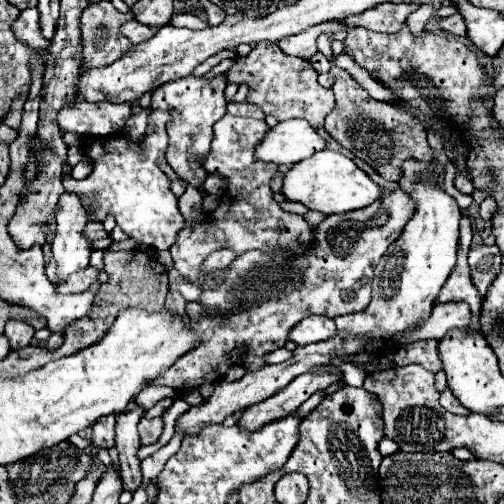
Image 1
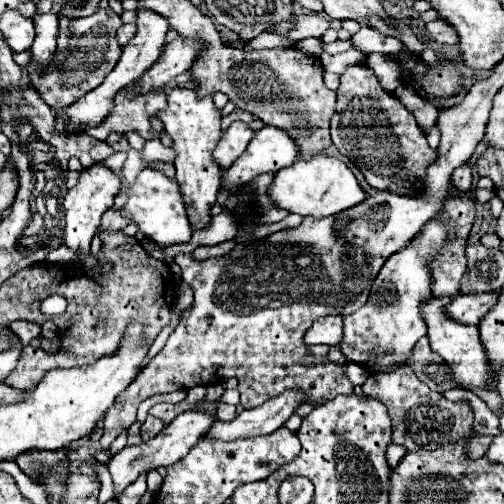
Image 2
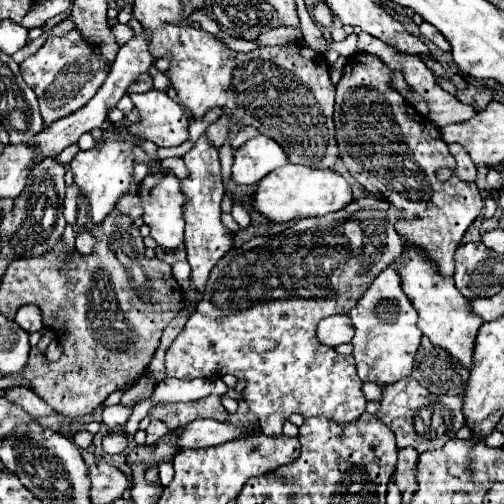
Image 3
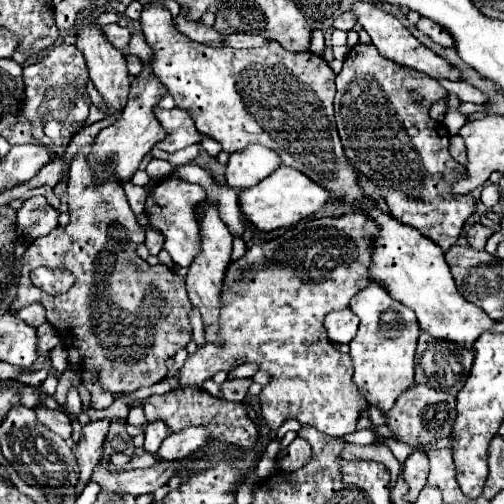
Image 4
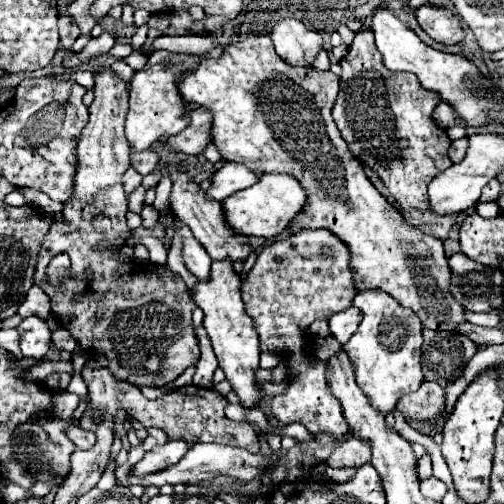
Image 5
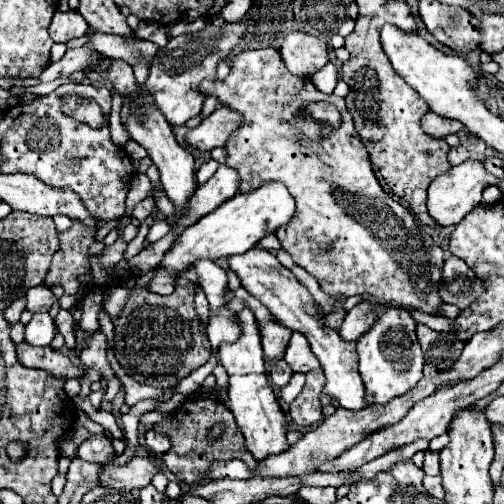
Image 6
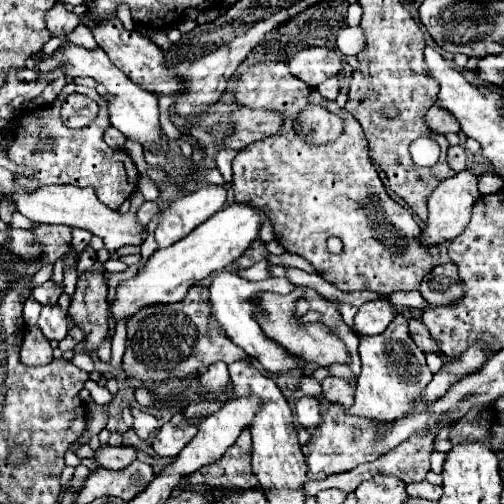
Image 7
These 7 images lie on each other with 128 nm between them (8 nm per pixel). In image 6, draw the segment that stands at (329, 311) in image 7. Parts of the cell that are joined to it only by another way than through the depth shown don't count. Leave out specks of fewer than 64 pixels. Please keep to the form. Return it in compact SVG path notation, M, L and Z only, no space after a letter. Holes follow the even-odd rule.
M252 248L246 254L230 256L228 262L230 262L230 268L242 278L242 286L254 298L258 298L278 318L278 322L282 326L296 330L296 332L302 332L306 336L310 346L312 346L312 352L318 356L318 360L322 364L326 380L328 380L324 392L334 396L342 408L348 408L348 410L366 408L364 384L362 384L362 378L358 374L356 342L347 342L340 337L338 329L326 327L324 316L321 316L316 310L316 302L310 296L310 292L306 290L306 286L300 284L296 280L296 276L276 260L274 254L270 254L262 248Z

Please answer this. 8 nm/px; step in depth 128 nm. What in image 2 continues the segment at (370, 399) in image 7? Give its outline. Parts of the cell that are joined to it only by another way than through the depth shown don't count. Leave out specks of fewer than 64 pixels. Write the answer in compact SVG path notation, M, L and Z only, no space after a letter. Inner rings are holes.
M446 216L426 222L422 234L404 250L392 254L382 266L372 284L368 302L354 314L344 316L344 340L340 348L350 362L378 372L394 372L410 360L412 348L422 336L426 336L420 306L432 296L428 264L434 260L434 252L446 244L446 222Z

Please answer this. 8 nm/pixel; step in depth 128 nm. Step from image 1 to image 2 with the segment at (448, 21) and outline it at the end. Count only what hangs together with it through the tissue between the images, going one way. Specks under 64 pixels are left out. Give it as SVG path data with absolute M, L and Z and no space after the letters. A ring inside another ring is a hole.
M434 20L434 22L428 22L426 24L426 30L428 34L440 42L440 44L456 44L458 42L458 34L454 32L452 26L444 24L444 20Z

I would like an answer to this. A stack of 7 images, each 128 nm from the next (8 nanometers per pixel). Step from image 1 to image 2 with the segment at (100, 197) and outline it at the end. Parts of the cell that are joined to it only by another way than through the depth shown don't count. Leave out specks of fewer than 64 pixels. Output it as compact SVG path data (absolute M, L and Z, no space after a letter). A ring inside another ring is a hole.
M116 152L114 156L110 156L110 158L106 160L108 168L112 168L112 172L114 172L118 178L122 178L122 182L124 182L124 176L122 176L122 164L124 164L124 160L126 160L126 154L124 154L124 152ZM144 168L138 174L136 182L128 188L126 212L130 214L130 220L134 220L138 224L140 232L144 232L148 238L152 238L162 248L170 246L170 244L178 244L178 242L188 242L192 236L192 228L188 224L182 194L178 190L176 180L168 178L166 174L162 174L158 170Z

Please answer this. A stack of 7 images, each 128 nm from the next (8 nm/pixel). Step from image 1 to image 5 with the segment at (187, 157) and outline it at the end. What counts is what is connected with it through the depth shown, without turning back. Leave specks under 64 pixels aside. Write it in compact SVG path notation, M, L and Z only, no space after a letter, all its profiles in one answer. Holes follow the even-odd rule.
M212 262L212 278L210 282L198 282L194 292L194 302L204 310L204 326L212 340L214 354L218 358L218 366L224 370L226 380L230 382L232 390L236 392L240 406L254 408L260 404L262 394L258 382L254 378L260 360L260 344L258 332L252 324L252 318L246 316L242 298L240 298L240 278L232 272L232 262Z

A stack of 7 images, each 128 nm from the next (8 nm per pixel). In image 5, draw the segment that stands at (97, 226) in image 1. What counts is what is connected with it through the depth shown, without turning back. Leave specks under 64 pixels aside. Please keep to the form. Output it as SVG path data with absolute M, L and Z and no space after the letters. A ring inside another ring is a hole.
M144 186L136 188L136 190L130 194L130 198L128 198L128 210L130 210L130 212L136 212L136 214L142 212L142 208L144 208L144 194L146 194L146 188L144 188Z

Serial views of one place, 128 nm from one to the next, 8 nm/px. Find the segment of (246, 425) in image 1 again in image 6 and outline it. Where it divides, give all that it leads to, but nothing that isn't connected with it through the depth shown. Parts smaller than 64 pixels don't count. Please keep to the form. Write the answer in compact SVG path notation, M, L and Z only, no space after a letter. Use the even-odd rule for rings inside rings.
M132 458L124 466L108 466L102 468L100 472L100 486L114 488L120 492L132 492L132 490L142 490L150 484L152 476L158 470L154 468L152 460L148 458Z

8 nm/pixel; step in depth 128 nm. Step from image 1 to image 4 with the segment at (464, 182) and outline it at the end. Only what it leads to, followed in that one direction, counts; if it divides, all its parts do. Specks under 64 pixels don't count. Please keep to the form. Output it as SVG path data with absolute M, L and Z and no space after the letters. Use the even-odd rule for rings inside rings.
M460 136L450 138L450 154L458 164L462 164L462 166L466 164L466 146L464 146L464 140Z

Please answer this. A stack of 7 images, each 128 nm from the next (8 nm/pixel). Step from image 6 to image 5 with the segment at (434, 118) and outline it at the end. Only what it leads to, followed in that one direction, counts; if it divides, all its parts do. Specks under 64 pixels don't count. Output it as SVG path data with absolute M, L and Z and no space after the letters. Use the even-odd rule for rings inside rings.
M440 102L438 104L438 108L434 110L434 116L438 118L440 116L440 120L436 122L436 124L440 124L440 128L452 128L454 124L456 124L456 112L454 112L454 108L452 106L448 106L446 102Z

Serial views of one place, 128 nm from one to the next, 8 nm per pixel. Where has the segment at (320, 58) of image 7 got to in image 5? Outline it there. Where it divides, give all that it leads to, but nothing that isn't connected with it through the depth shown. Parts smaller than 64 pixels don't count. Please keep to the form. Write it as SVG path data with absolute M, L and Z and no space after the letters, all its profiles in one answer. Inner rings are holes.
M294 18L280 20L272 30L272 40L282 60L292 66L312 66L324 44L318 32L308 30L300 20Z

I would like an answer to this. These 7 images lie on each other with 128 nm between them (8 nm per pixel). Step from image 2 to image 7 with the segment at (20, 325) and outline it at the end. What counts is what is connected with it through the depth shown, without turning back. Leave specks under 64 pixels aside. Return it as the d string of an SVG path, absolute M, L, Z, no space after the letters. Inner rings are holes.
M48 280L48 282L44 282L44 284L40 284L40 286L36 286L32 290L32 298L36 302L40 302L42 306L54 306L58 302L58 296L62 292L64 292L64 286L62 284L56 284L56 282Z

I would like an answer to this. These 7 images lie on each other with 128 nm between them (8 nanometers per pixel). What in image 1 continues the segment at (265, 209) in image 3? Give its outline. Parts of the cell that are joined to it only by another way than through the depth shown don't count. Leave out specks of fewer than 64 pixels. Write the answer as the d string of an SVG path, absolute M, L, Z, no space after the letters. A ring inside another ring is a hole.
M320 150L312 158L294 164L282 182L282 196L288 202L302 202L308 210L322 214L342 214L364 208L380 198L380 188L344 154Z

